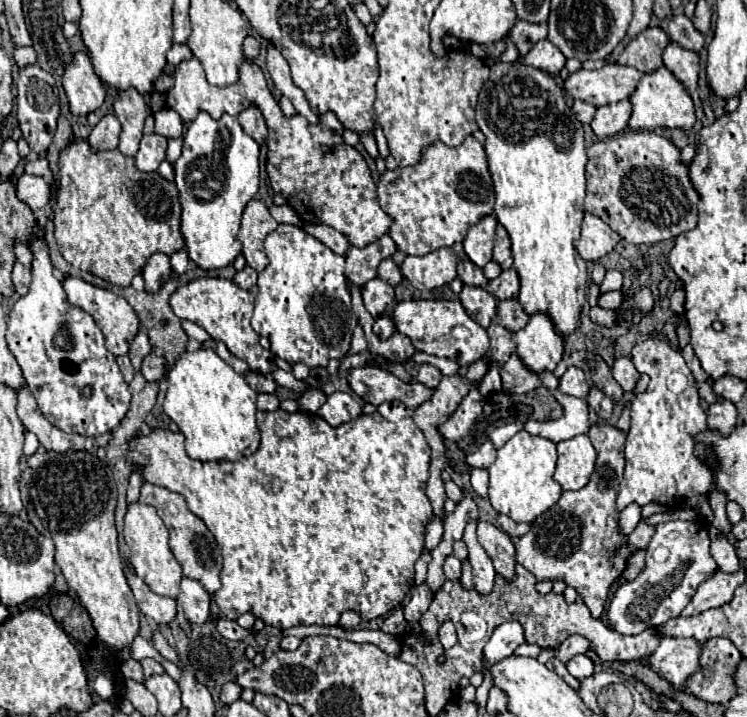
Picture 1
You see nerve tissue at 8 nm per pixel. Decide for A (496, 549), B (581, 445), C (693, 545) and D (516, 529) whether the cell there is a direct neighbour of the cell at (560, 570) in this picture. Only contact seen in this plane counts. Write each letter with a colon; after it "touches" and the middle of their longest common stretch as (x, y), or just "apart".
A: touches (516, 552)
B: touches (593, 467)
C: touches (606, 603)
D: touches (526, 532)

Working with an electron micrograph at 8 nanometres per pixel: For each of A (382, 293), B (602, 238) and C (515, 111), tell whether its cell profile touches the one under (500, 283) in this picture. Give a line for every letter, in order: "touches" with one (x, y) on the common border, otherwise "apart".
A: apart
B: apart
C: touches (518, 279)

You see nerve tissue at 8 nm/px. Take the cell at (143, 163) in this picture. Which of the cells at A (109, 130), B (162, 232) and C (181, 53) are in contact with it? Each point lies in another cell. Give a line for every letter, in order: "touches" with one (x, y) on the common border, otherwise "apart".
A: apart
B: touches (139, 169)
C: apart

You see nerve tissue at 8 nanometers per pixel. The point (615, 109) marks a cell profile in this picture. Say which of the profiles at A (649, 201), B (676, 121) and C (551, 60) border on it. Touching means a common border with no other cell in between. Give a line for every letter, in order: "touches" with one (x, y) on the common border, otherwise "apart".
A: touches (615, 135)
B: touches (630, 113)
C: apart

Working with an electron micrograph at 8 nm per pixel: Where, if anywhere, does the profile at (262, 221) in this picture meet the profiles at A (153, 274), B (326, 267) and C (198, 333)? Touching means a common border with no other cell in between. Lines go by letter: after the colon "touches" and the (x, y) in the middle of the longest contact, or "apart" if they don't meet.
A: apart
B: touches (264, 250)
C: apart

